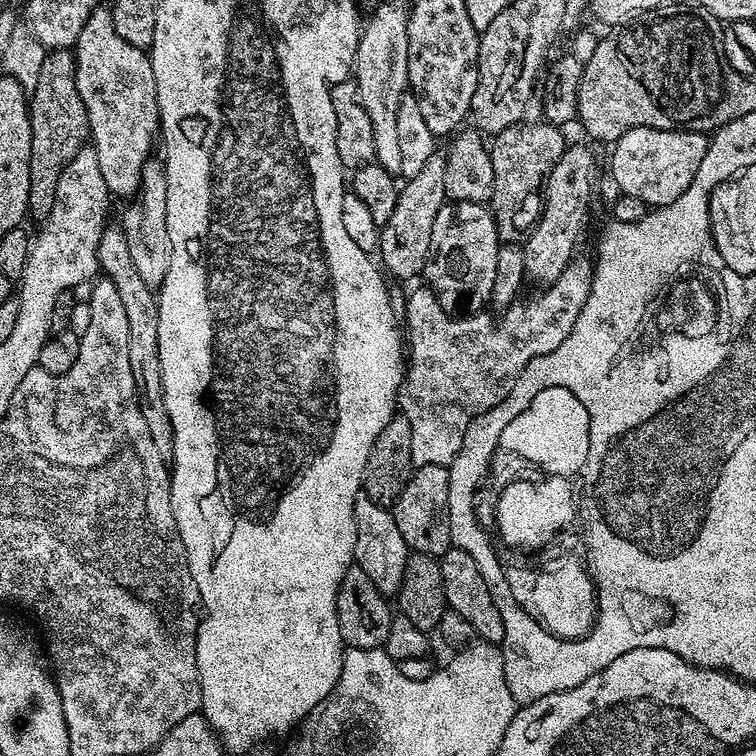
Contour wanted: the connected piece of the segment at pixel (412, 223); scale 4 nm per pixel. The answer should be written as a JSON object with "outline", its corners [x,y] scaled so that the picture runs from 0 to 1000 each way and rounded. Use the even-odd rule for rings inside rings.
{"outline":[[[578,204],[553,225],[553,230],[533,239],[521,283],[505,298],[500,344],[507,358],[515,366],[525,365],[529,370],[545,370],[561,357],[569,331],[569,315],[574,310],[574,288],[579,278],[590,269],[590,214],[586,205]],[[508,348],[508,349],[507,349]],[[519,364],[519,365],[517,365]]]}

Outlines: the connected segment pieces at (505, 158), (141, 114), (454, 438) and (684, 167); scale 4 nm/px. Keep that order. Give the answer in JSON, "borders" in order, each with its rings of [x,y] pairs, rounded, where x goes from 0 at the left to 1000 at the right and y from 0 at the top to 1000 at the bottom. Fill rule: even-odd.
{"borders":[[[[689,161],[649,181],[648,200],[653,214],[653,257],[648,266],[651,286],[663,319],[688,323],[714,288],[717,250],[728,225],[743,209],[749,184],[739,168],[724,161]]],[[[138,8],[127,9],[108,34],[98,73],[101,112],[116,147],[119,190],[130,204],[144,255],[149,261],[179,261],[188,249],[201,189],[205,185],[208,189],[213,173],[201,75],[192,65],[172,61],[167,50],[157,48],[156,40],[151,40],[147,15]]],[[[771,336],[763,337],[731,376],[724,377],[700,397],[684,396],[683,401],[660,414],[657,423],[646,410],[623,415],[593,413],[565,378],[538,388],[532,414],[532,429],[537,435],[538,487],[529,504],[526,540],[542,558],[542,601],[546,615],[597,615],[606,595],[611,595],[616,569],[624,562],[627,553],[643,548],[672,525],[680,505],[702,476],[738,463],[738,458],[749,452],[780,389],[784,353],[784,345],[779,340],[776,344]]],[[[840,169],[808,192],[810,238],[821,255],[849,262],[862,275],[878,275],[918,241],[938,189],[938,181],[929,175]]]]}

